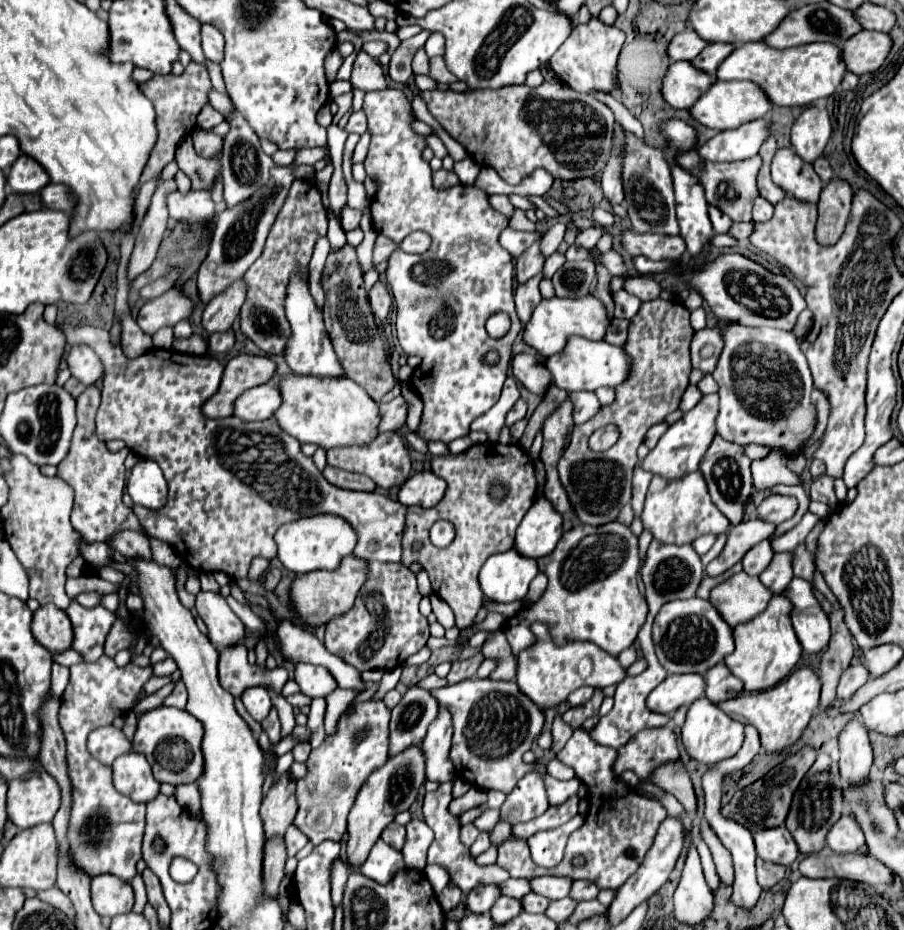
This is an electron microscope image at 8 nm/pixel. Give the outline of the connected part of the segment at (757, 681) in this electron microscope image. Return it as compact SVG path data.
M774 596L762 614L734 628L736 648L730 656L726 656L724 664L736 678L742 680L746 692L772 688L774 684L784 680L800 660L802 648L800 648L800 642L796 640L794 628L790 626L790 608L792 604L786 596Z

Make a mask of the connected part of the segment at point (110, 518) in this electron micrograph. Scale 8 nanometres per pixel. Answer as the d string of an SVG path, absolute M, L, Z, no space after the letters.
M88 386L86 392L76 398L76 402L78 402L78 408L76 408L78 426L74 430L72 448L70 448L70 454L66 456L66 460L62 460L58 464L58 476L62 480L66 480L76 492L74 510L72 510L72 526L80 532L80 536L88 544L94 544L94 542L108 544L110 536L114 536L114 532L122 532L122 530L138 530L144 534L132 508L128 508L122 502L122 494L124 494L124 486L126 486L124 460L130 449L125 447L120 452L110 452L106 448L106 444L94 436L94 418L96 418L96 410L100 404L100 390L94 386Z

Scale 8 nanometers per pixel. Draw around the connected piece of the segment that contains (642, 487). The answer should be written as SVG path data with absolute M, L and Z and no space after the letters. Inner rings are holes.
M636 468L634 470L634 490L632 490L632 506L634 506L634 514L638 516L644 508L644 498L650 486L650 472L646 472L644 468Z

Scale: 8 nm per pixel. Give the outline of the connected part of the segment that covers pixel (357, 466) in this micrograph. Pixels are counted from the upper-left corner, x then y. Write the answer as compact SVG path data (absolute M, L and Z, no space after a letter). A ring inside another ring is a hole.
M388 432L388 440L358 446L358 454L328 454L328 464L340 470L366 474L382 488L402 486L410 476L410 456L396 432Z

